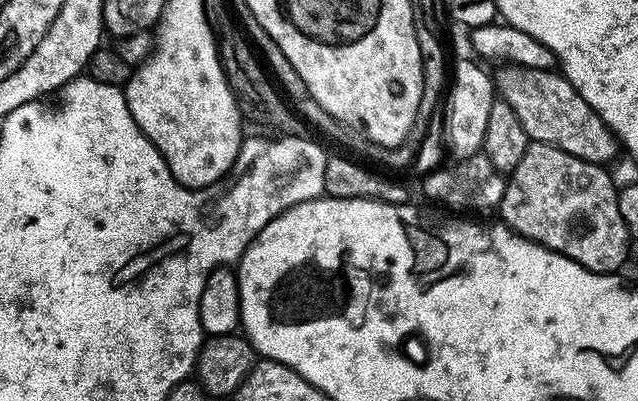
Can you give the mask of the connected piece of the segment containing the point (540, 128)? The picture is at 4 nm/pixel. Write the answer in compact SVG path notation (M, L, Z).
M511 62L497 68L500 69L495 69L494 83L499 99L505 100L510 109L514 110L514 114L518 116L518 120L525 128L529 141L537 144L549 144L566 154L574 154L574 158L582 158L586 162L601 166L607 165L609 163L607 160L615 158L616 148L618 152L618 141L615 134L608 129L606 122L602 122L602 118L597 112L588 105L586 98L582 98L582 94L578 94L578 90L574 90L571 82L559 71L546 68L527 68Z

